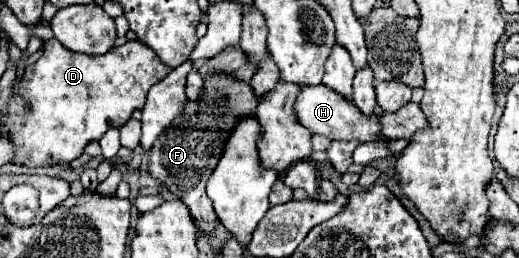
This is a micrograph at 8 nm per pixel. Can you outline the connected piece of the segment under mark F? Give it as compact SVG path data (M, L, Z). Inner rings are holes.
M216 75L204 79L206 89L206 101L192 103L188 101L184 113L174 119L172 127L164 131L158 141L154 141L154 147L150 149L150 173L168 189L182 199L198 227L210 235L214 231L216 213L212 209L212 201L206 195L206 181L210 173L214 171L220 153L224 151L224 139L230 135L232 125L242 115L254 115L258 101L254 99L254 91L248 83L234 81L226 75ZM228 97L228 101L220 101Z

